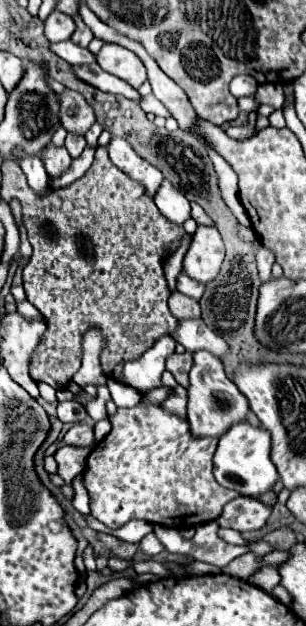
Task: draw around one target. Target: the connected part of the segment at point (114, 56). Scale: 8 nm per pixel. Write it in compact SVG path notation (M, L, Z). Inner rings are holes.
M105 43L101 47L101 51L97 53L97 63L103 71L125 79L135 89L147 79L143 61L133 51L121 47L117 43Z

